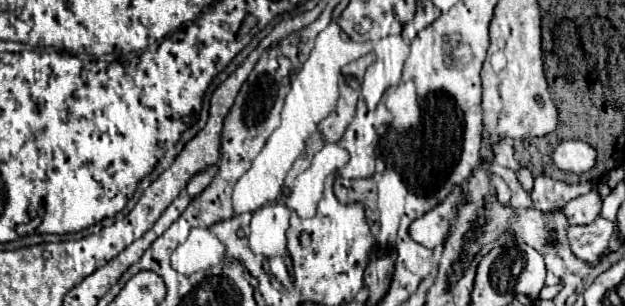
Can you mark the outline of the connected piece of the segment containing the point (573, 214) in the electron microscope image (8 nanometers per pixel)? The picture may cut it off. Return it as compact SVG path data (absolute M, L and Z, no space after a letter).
M590 191L586 195L580 195L572 201L568 201L562 207L562 211L568 217L570 225L586 225L586 223L592 223L598 217L600 207L602 207L600 195L596 191Z

